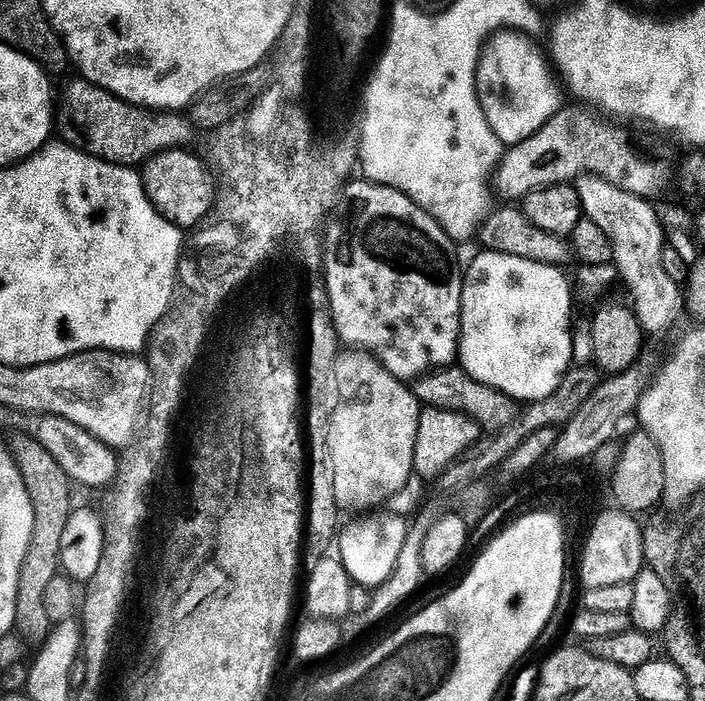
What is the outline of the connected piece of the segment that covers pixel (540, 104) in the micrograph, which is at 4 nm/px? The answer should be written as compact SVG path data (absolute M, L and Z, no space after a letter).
M514 30L497 33L489 52L480 57L476 71L476 93L487 124L501 145L512 147L528 141L559 111L558 98L552 89L548 70L540 55L534 55L529 39Z

